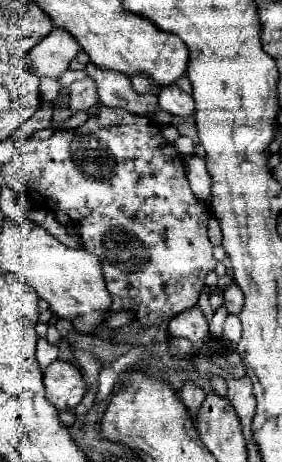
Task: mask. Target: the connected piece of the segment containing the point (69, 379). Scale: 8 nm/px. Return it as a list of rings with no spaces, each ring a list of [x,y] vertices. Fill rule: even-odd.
[[[53,361],[43,377],[45,397],[59,411],[75,411],[85,397],[85,381],[79,369],[67,361]]]

